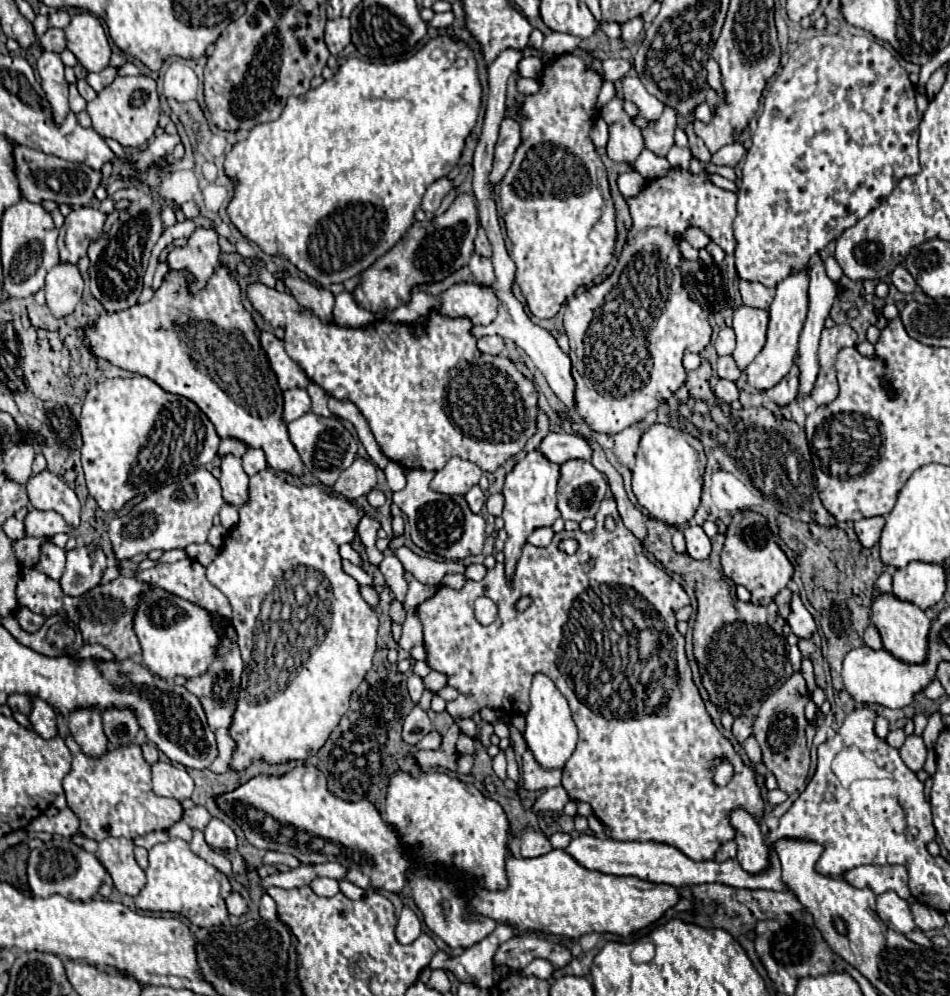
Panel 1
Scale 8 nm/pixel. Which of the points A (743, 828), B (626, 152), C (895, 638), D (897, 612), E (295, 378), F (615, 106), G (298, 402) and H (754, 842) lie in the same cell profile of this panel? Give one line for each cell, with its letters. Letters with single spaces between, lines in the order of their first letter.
A H
B F
C D
E
G

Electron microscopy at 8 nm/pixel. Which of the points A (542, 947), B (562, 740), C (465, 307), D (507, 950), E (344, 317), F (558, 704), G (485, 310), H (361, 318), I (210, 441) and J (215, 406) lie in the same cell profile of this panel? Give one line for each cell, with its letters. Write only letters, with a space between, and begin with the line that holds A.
A D
B F
C G
E H
I
J

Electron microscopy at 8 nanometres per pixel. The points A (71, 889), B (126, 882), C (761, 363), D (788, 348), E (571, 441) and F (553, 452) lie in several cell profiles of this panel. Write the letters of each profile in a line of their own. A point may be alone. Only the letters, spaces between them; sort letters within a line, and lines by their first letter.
A
B
C D
E F

